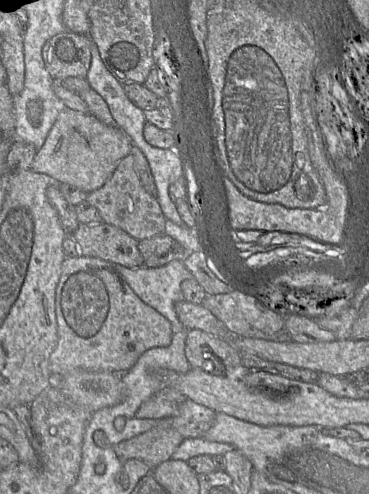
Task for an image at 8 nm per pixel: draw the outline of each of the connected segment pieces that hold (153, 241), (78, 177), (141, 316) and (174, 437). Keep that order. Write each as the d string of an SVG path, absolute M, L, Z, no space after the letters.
M166 233L140 240L138 248L148 267L161 267L173 260L183 260L189 253L177 240Z
M65 108L57 116L30 170L44 173L57 184L70 184L87 193L102 187L117 164L131 152L130 137L118 126L109 126L91 113Z
M66 257L56 288L55 313L58 341L49 362L58 378L78 369L122 374L146 351L168 346L174 334L168 319L132 290L114 264L95 257Z
M158 427L113 445L121 460L136 458L147 464L152 471L172 455L184 440L172 427Z

